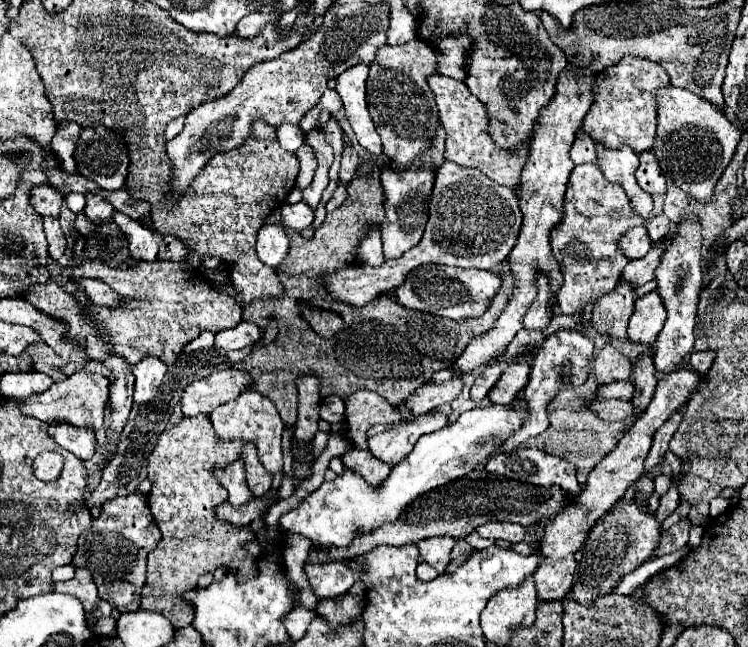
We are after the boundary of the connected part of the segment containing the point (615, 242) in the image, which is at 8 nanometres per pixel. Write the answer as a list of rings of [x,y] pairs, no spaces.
[[[575,166],[569,178],[567,194],[563,200],[565,218],[553,228],[551,252],[559,262],[563,284],[555,294],[555,302],[567,316],[577,316],[601,294],[607,294],[619,282],[629,258],[621,252],[621,236],[635,226],[641,226],[641,216],[629,206],[629,198],[615,182],[605,182],[599,166]]]

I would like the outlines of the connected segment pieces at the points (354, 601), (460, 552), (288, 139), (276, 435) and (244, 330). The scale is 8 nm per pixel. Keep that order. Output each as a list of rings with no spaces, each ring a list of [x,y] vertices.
[[[345,596],[343,600],[323,598],[317,608],[317,614],[323,616],[331,626],[351,622],[353,618],[361,616],[361,612],[363,612],[363,598],[359,596]]]
[[[459,538],[459,540],[455,542],[453,550],[451,550],[451,560],[457,560],[457,558],[461,558],[461,556],[471,556],[473,552],[475,552],[475,548],[473,548],[469,542],[465,542],[463,538]]]
[[[283,124],[277,128],[277,138],[279,138],[279,144],[287,150],[287,152],[295,152],[301,142],[303,142],[303,132],[299,126],[293,126],[293,124]]]
[[[247,390],[241,392],[237,400],[221,404],[217,410],[213,410],[213,414],[209,416],[211,424],[215,428],[215,434],[223,440],[245,440],[245,442],[253,442],[257,446],[259,452],[259,460],[265,466],[265,470],[269,470],[269,474],[283,474],[283,448],[281,448],[281,434],[285,430],[277,408],[273,406],[273,402],[269,398],[265,398],[259,392]]]
[[[239,322],[235,328],[221,330],[215,336],[215,344],[223,350],[241,350],[249,344],[255,344],[261,338],[261,330],[253,322]]]

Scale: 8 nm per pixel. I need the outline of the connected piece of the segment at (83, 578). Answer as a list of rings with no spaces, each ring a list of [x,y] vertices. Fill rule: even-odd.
[[[75,568],[75,576],[71,580],[61,582],[61,584],[55,584],[55,592],[77,596],[83,602],[83,608],[87,612],[87,618],[89,618],[93,606],[99,600],[97,586],[93,582],[93,574],[89,574],[89,570],[81,570],[81,568]]]

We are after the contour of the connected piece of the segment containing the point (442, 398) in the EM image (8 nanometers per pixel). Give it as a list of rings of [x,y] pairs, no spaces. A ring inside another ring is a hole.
[[[453,378],[449,382],[427,382],[425,386],[419,386],[405,402],[411,414],[425,414],[429,410],[435,410],[441,404],[453,402],[453,398],[461,392],[463,384],[459,378]]]

